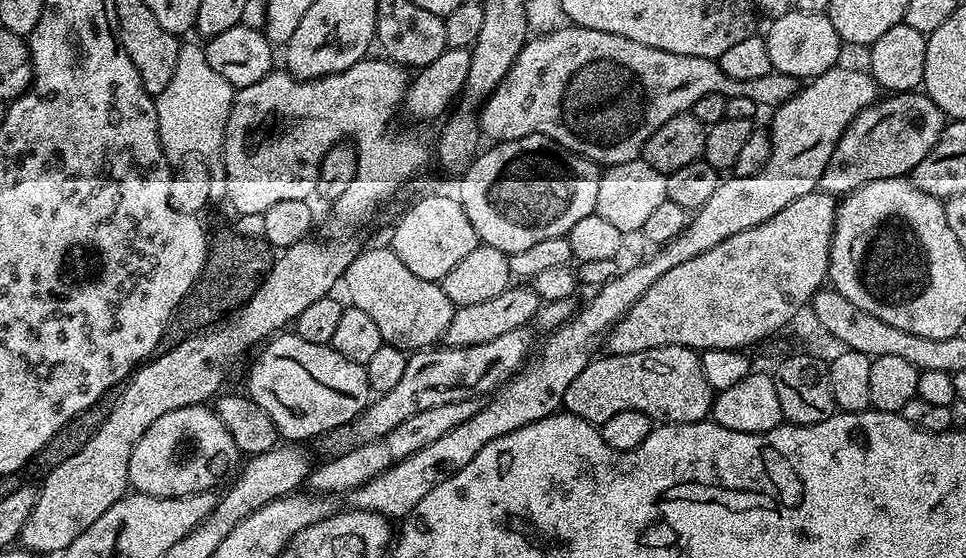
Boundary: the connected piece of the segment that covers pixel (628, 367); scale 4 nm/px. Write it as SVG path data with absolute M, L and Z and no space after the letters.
M658 346L638 354L600 354L570 382L563 411L597 426L622 410L638 410L660 424L696 424L709 419L714 393L702 374L700 352L686 346Z

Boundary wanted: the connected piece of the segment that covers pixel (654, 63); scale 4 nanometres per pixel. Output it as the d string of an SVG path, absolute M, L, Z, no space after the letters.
M555 27L536 34L518 54L514 66L496 89L488 95L479 109L480 131L489 141L517 140L527 136L545 136L561 144L566 150L593 160L597 166L621 164L637 159L643 153L644 144L672 116L687 112L702 98L702 94L721 92L724 96L745 96L757 106L775 110L800 91L801 81L790 74L772 71L762 78L735 80L720 69L719 63L710 58L698 58L690 54L670 54L654 46L642 46L630 38L610 34L602 30Z

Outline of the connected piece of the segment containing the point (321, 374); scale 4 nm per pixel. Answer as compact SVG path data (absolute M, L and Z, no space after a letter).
M288 334L271 337L255 353L256 361L248 372L247 395L270 414L277 433L288 442L327 437L351 424L368 407L373 395L365 365L342 358L327 344L306 342L306 338L295 334L284 335Z

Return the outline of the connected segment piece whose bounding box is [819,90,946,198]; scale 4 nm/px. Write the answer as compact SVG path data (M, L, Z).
M923 91L888 94L862 110L838 138L826 170L822 170L819 191L843 198L854 189L882 178L907 177L938 142L946 117Z

